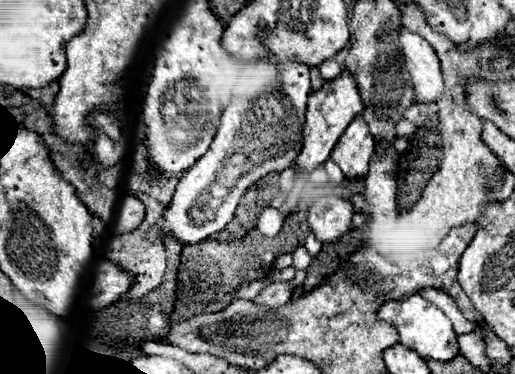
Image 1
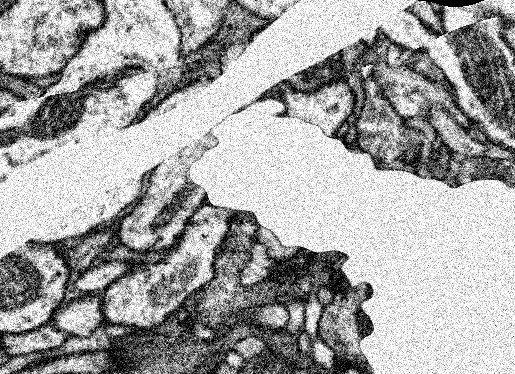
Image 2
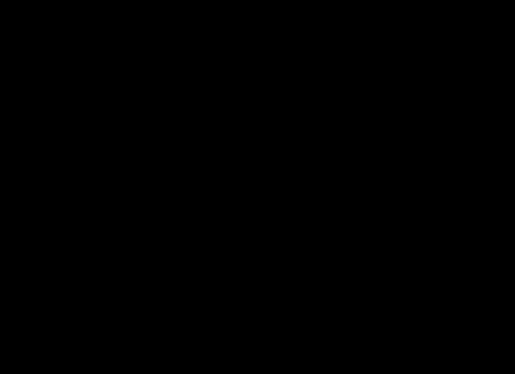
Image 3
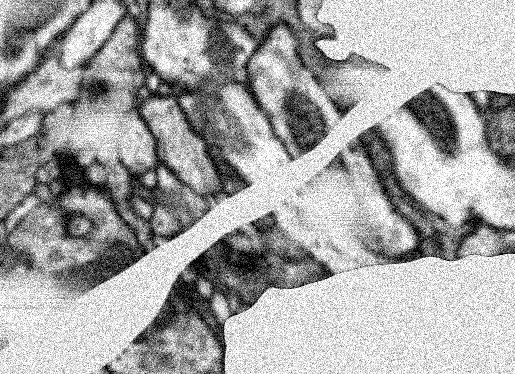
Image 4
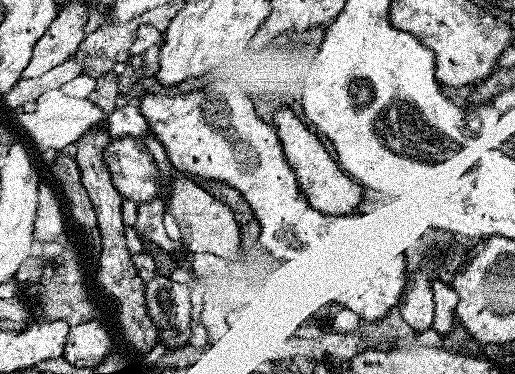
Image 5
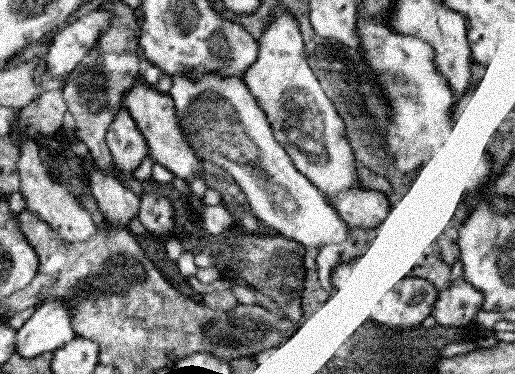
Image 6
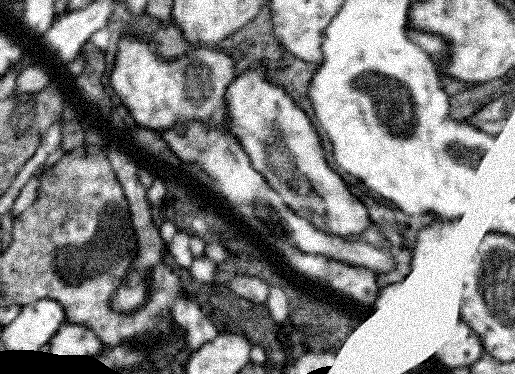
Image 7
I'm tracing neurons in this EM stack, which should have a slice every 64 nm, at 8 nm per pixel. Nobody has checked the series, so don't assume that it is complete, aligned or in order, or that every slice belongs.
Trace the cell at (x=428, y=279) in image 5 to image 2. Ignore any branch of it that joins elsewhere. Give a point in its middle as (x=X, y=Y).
(x=77, y=318)

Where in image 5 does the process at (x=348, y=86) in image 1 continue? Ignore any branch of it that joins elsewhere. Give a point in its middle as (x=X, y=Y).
(x=208, y=227)

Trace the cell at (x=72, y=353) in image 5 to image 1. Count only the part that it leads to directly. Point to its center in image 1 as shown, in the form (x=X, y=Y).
(x=408, y=369)

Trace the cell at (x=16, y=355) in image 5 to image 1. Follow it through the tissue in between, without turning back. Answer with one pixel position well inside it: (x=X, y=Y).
(x=426, y=330)

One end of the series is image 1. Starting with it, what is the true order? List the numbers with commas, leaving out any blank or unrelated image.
1, 6, 4, 7, 2, 5

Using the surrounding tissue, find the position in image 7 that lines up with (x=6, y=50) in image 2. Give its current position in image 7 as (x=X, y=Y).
(x=501, y=56)

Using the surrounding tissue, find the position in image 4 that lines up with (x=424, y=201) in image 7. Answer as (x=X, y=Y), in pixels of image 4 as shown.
(x=472, y=223)

